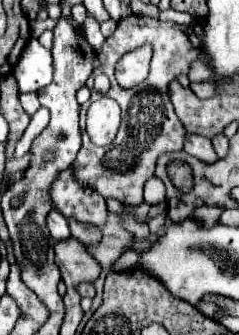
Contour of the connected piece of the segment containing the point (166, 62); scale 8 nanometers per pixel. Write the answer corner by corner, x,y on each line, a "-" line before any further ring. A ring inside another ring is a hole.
128,16
118,22
116,32
106,38
98,58
100,66
94,70
94,74
106,74
110,78
110,90
106,92
108,98
114,98
122,112
130,112
118,130
118,136
114,138
112,144
108,146
96,146
90,142
86,130
84,130
84,120
86,120
86,110
92,100
98,98
98,92
94,90
92,82
86,86
92,90
92,98
80,106
80,126
82,126
82,148
78,152
78,158
74,160
74,176
78,176
80,184
86,184
94,188
98,194
104,198
114,196
118,198
124,206
138,208
142,204
142,188
148,178
154,176
154,166
156,160
162,152
172,152
172,150
182,150
184,146
184,136
186,130
180,120
176,120
172,102
168,100
168,84
178,78
180,74
190,72
190,64
198,60
200,56
200,40
196,38
194,30
190,26
180,26
174,22
160,22
152,18
142,18
142,16
-
144,44
150,44
154,50
152,62
150,62
150,76
144,80
142,86
136,88
120,88
118,82
114,80
114,64
118,58
122,58
126,52
140,48

